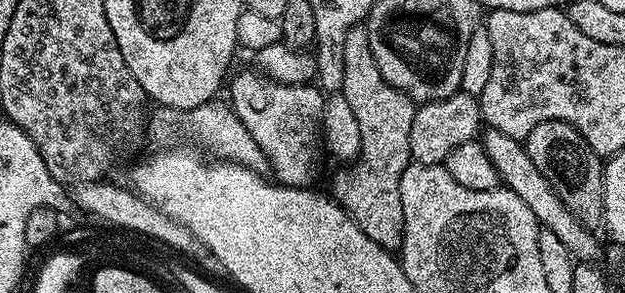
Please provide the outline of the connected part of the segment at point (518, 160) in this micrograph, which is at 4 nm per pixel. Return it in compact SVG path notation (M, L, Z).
M487 129L482 132L481 142L483 152L487 154L488 161L495 166L502 186L506 190L517 193L517 197L521 197L521 201L525 201L525 205L529 205L529 213L533 213L540 228L557 233L561 245L565 245L565 249L569 249L569 253L576 261L595 261L600 258L598 256L599 243L595 240L596 232L590 227L584 227L581 221L577 221L577 217L573 217L573 213L569 213L569 209L563 204L561 197L557 197L557 193L549 185L549 181L545 181L545 177L541 177L537 165L533 165L526 146L520 140L509 137L500 131Z

